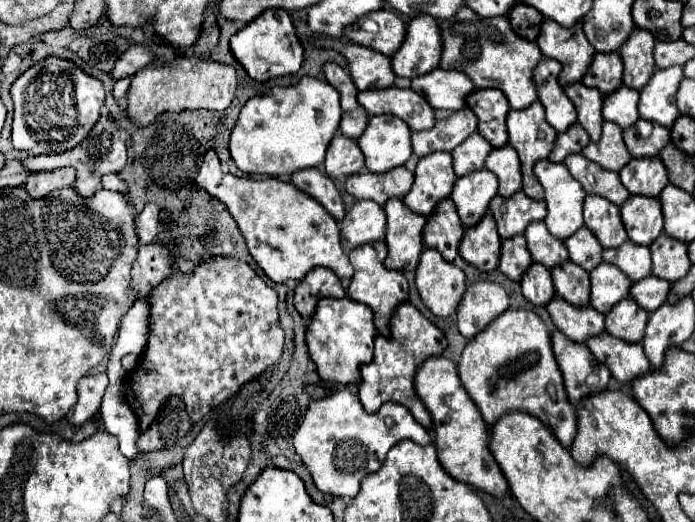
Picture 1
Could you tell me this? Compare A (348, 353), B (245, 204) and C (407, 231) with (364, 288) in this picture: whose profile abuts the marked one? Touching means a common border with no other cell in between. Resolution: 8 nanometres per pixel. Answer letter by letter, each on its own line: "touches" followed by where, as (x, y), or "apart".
A: touches (366, 306)
B: touches (351, 265)
C: touches (386, 256)

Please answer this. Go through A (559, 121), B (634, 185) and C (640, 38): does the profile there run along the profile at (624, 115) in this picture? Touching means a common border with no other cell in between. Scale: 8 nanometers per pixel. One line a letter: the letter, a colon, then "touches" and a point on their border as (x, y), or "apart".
A: apart
B: apart
C: touches (631, 87)

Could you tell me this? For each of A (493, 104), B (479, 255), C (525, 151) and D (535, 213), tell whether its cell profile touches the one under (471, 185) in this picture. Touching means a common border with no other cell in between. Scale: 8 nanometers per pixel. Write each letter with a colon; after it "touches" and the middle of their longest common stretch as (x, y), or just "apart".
A: apart
B: touches (477, 222)
C: apart
D: touches (490, 201)

